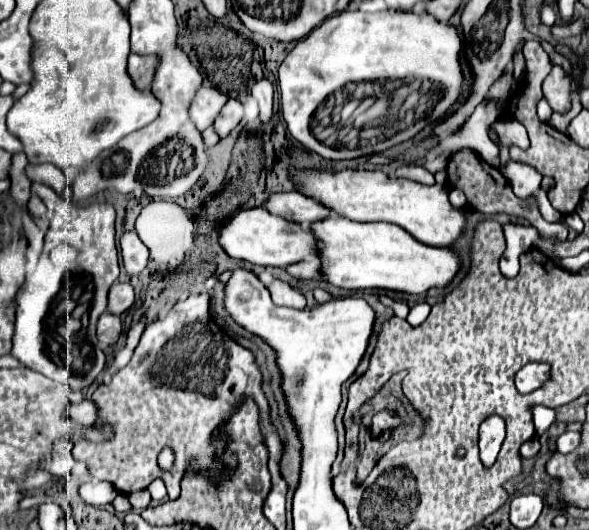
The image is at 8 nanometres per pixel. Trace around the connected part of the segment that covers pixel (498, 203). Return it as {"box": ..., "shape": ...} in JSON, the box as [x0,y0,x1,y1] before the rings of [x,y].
{"box":[447,148,569,242],"shape":[[[461,148],[461,150],[457,150],[455,154],[449,156],[449,162],[447,162],[447,186],[449,188],[459,188],[459,190],[465,192],[465,196],[467,196],[465,210],[475,210],[475,212],[481,212],[481,214],[509,214],[509,216],[525,218],[531,226],[537,226],[537,230],[543,236],[547,236],[547,238],[559,238],[561,242],[567,240],[569,230],[567,230],[567,226],[563,222],[551,224],[551,222],[543,220],[543,216],[539,214],[536,201],[533,198],[521,200],[515,196],[511,186],[499,174],[499,170],[493,168],[493,166],[489,166],[471,148]]]}

